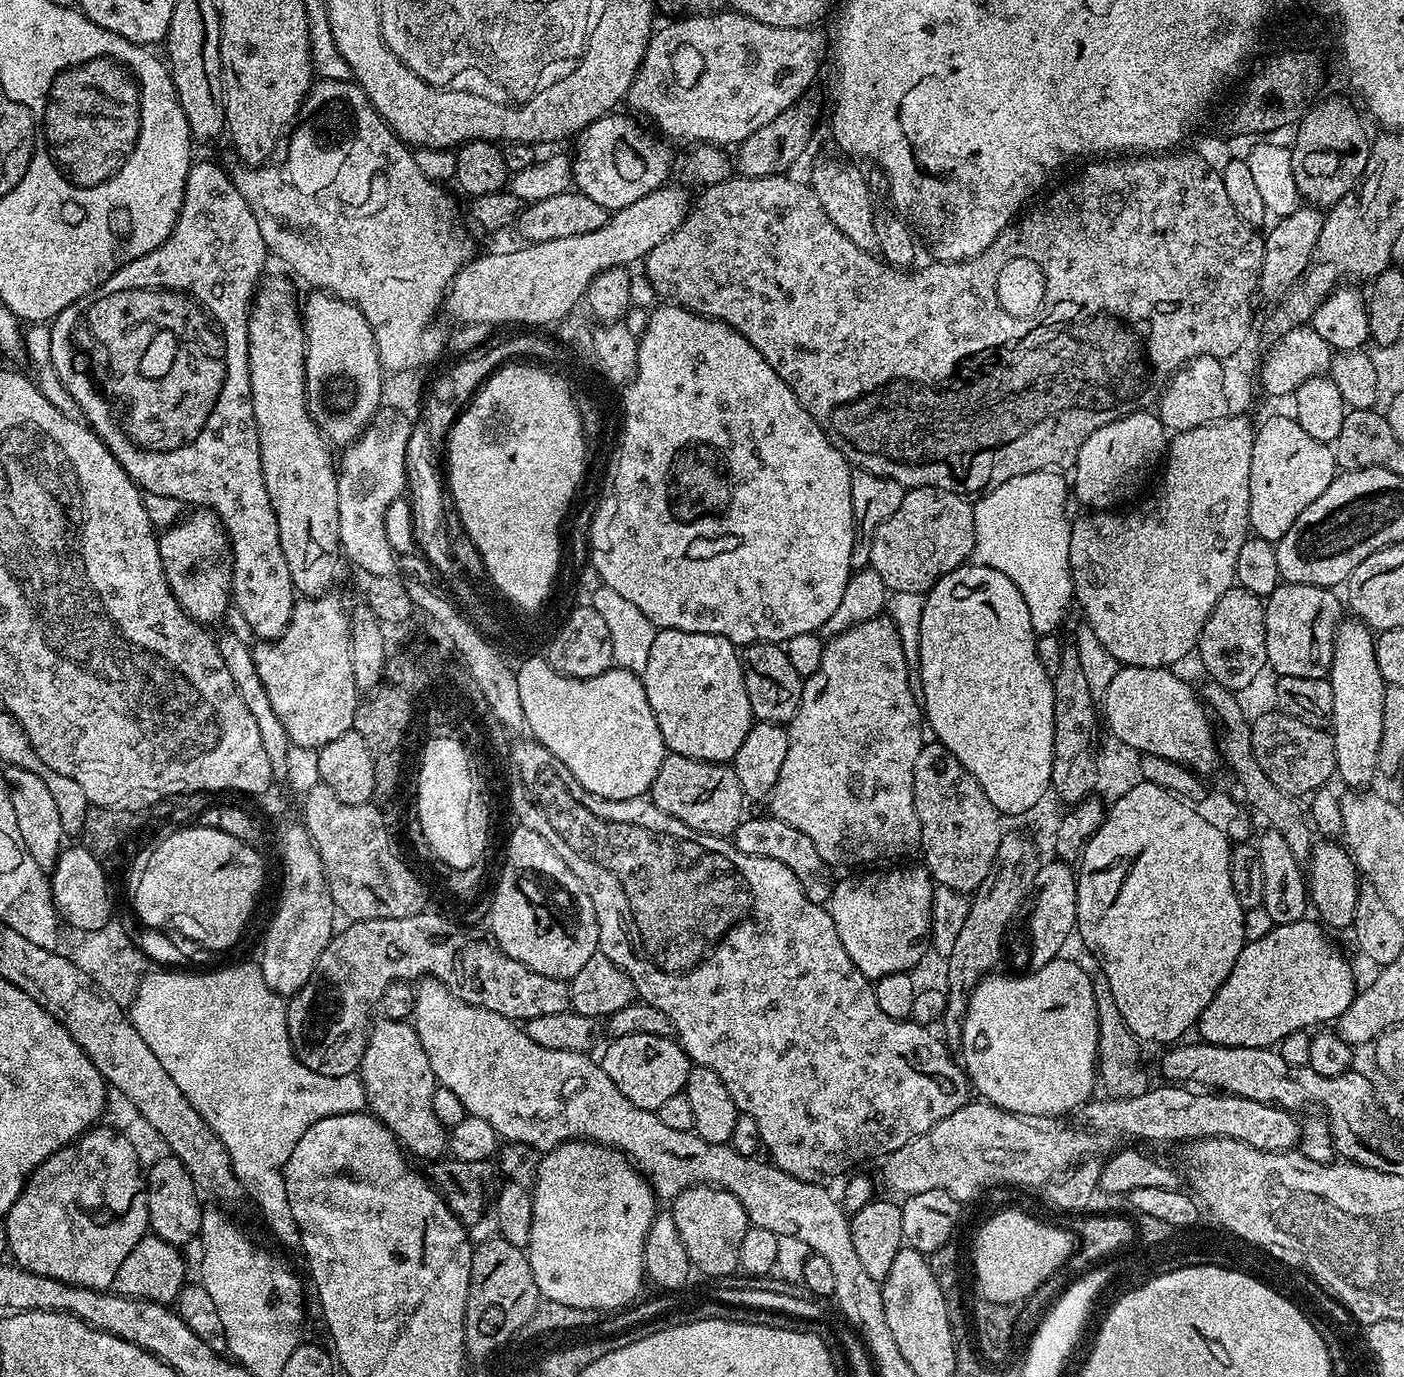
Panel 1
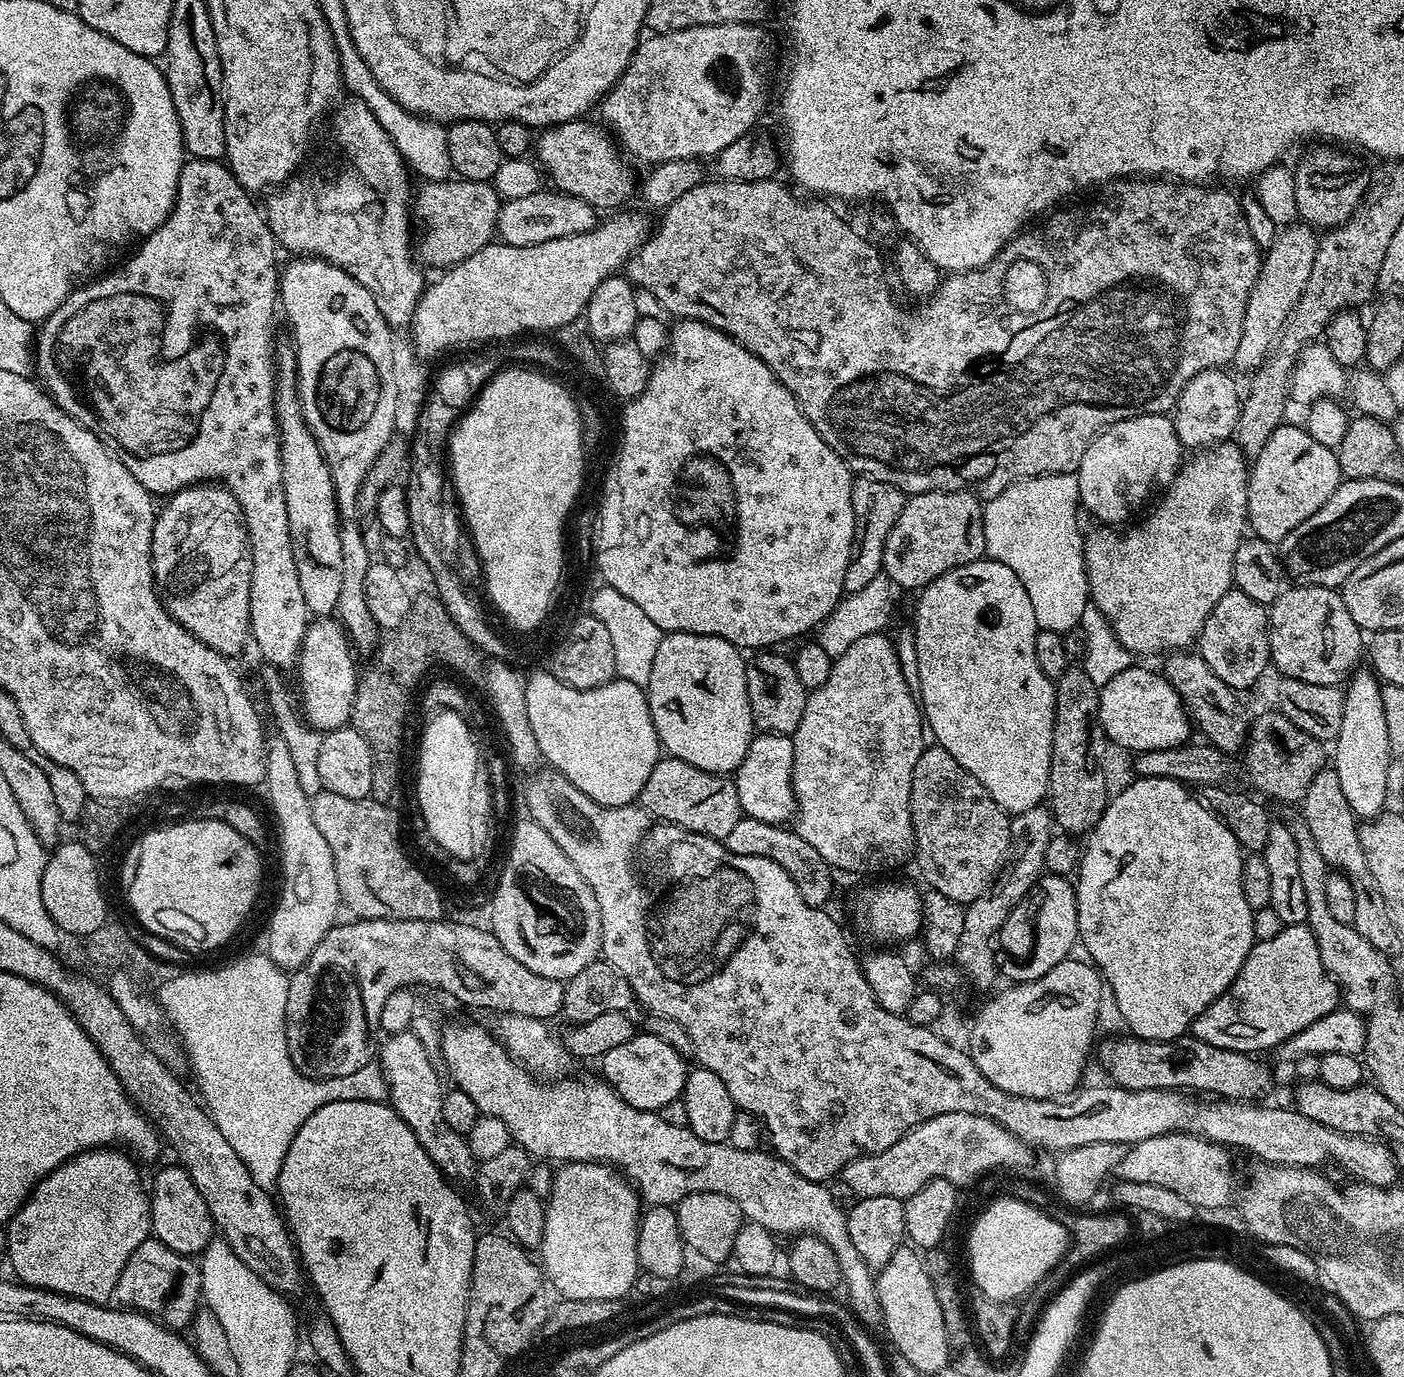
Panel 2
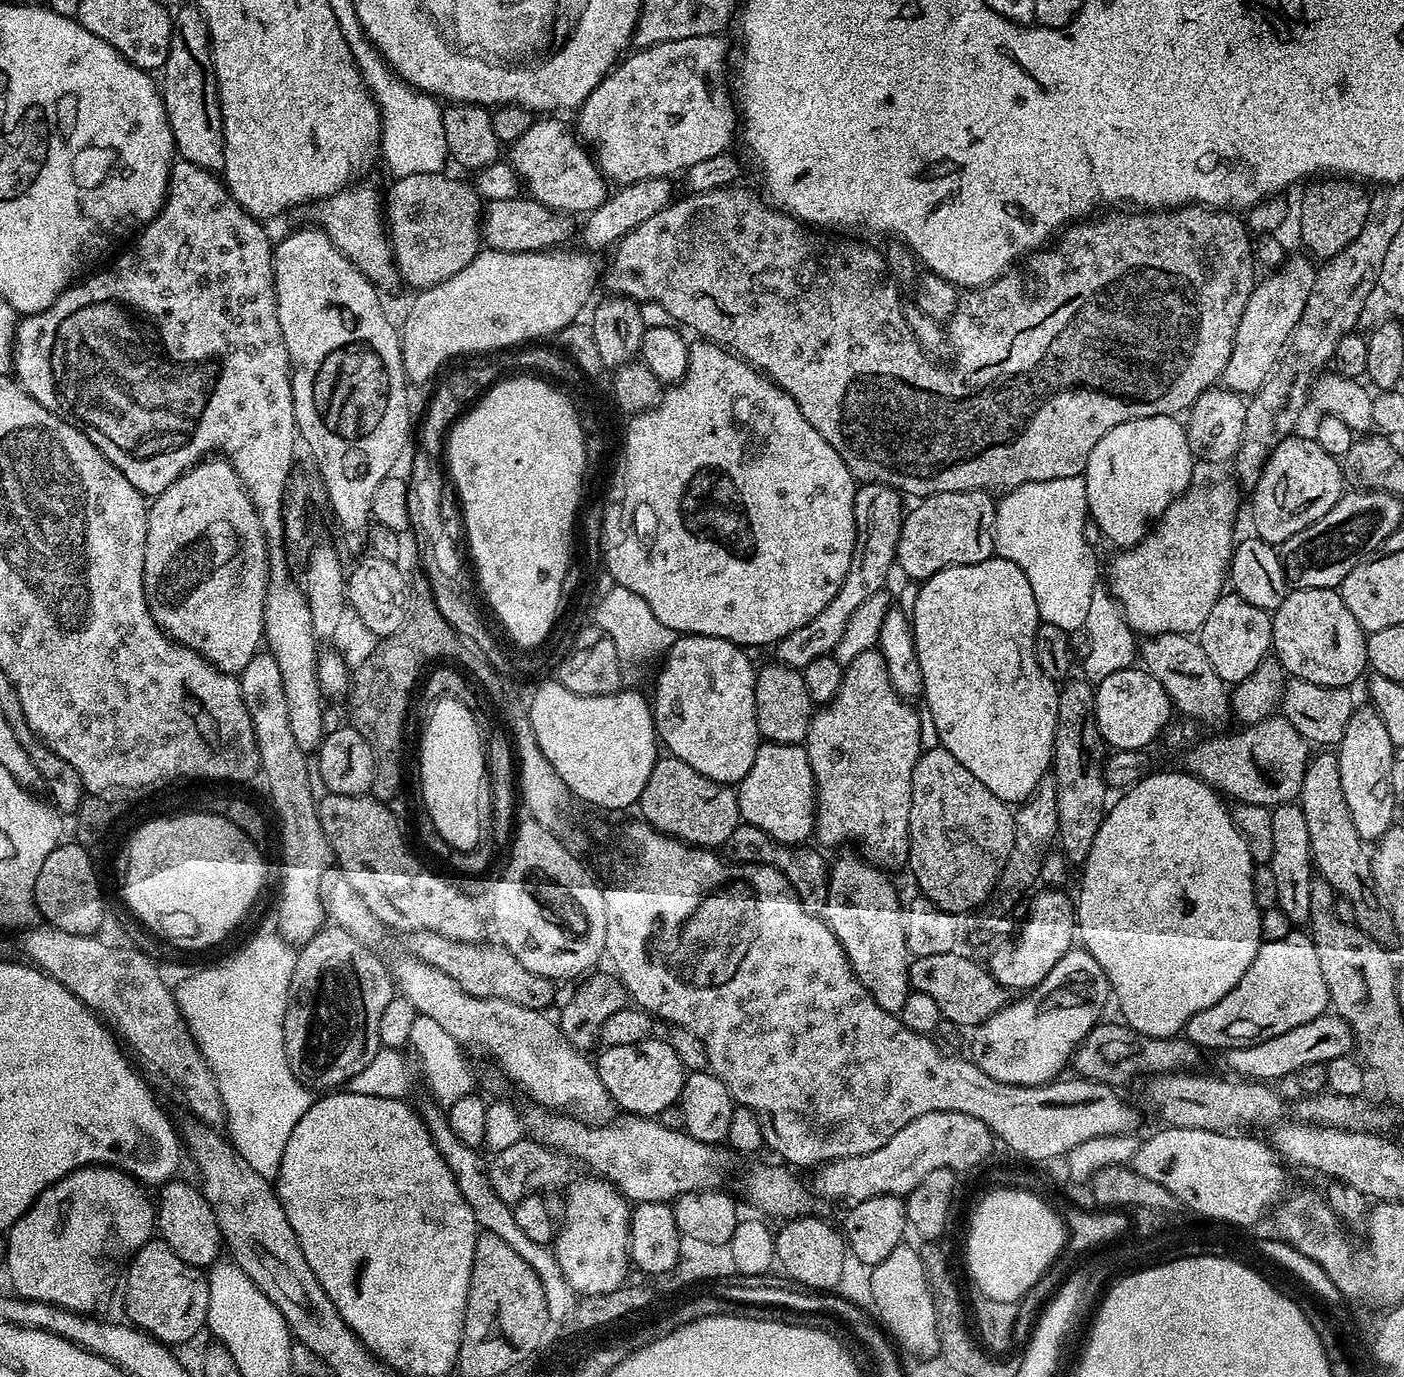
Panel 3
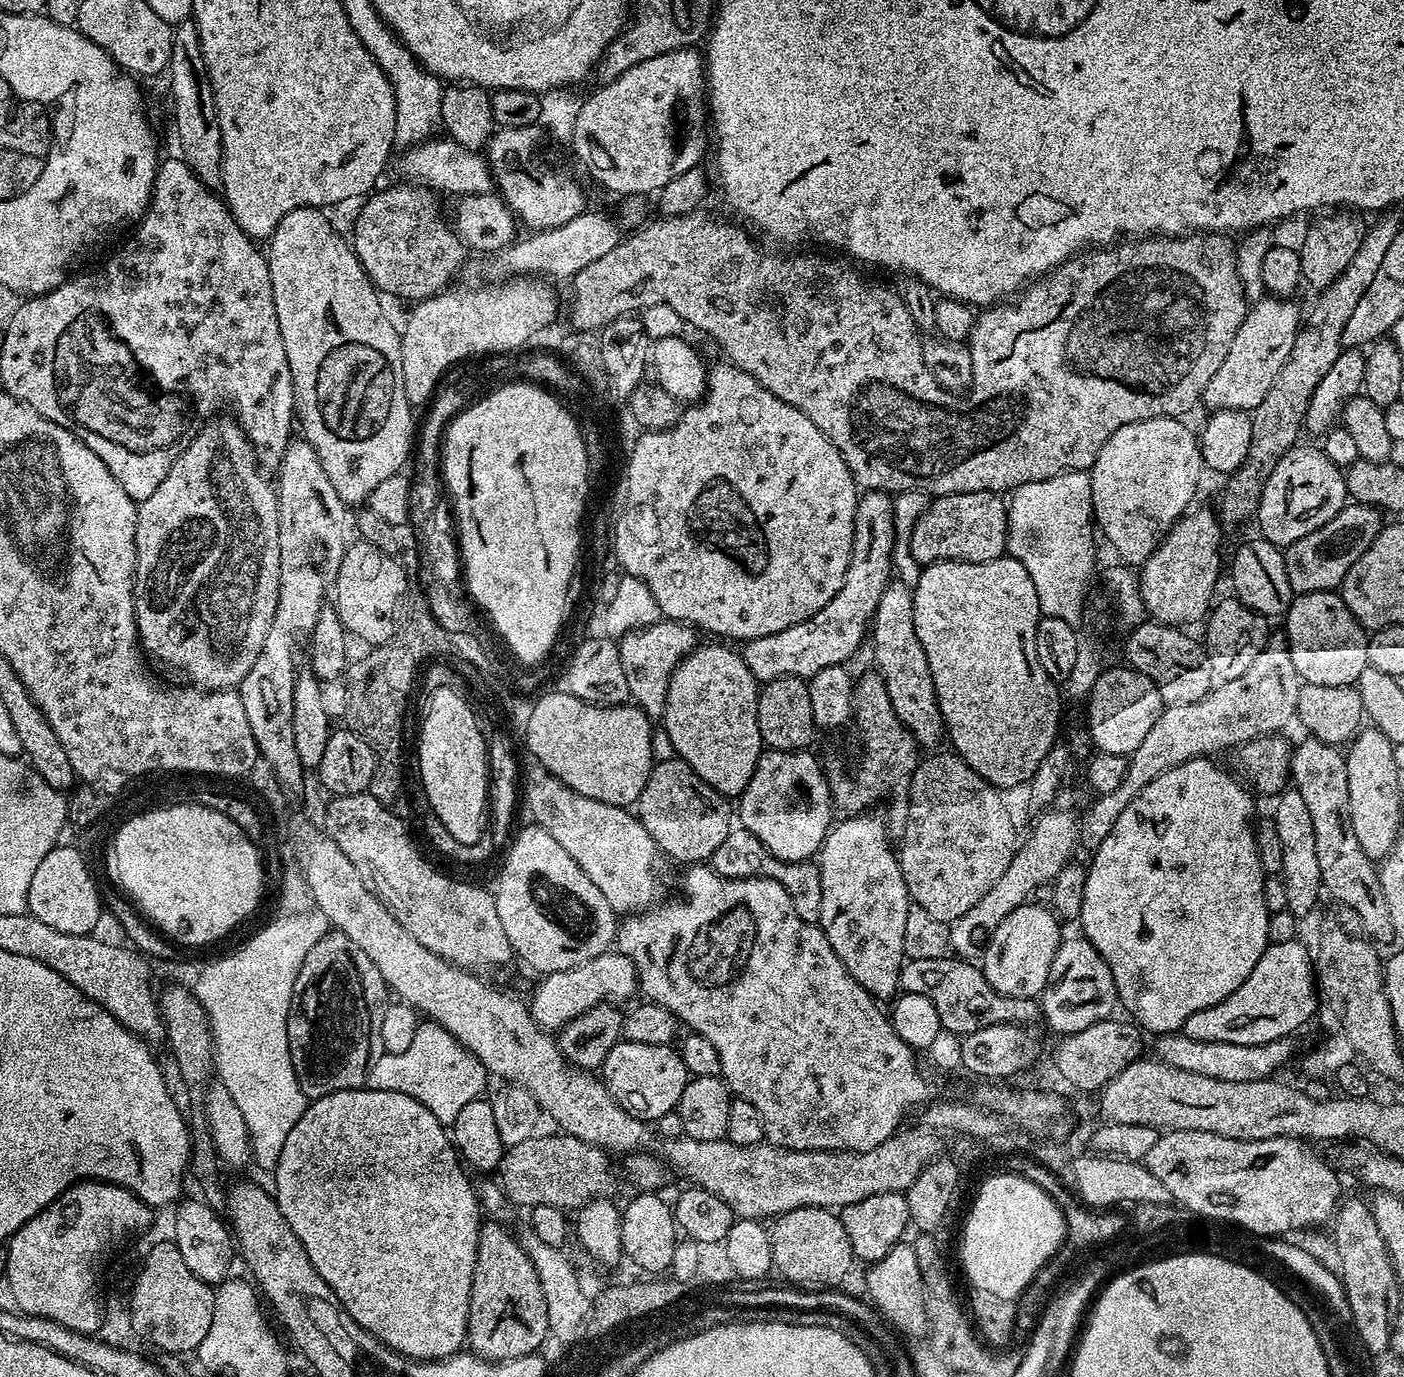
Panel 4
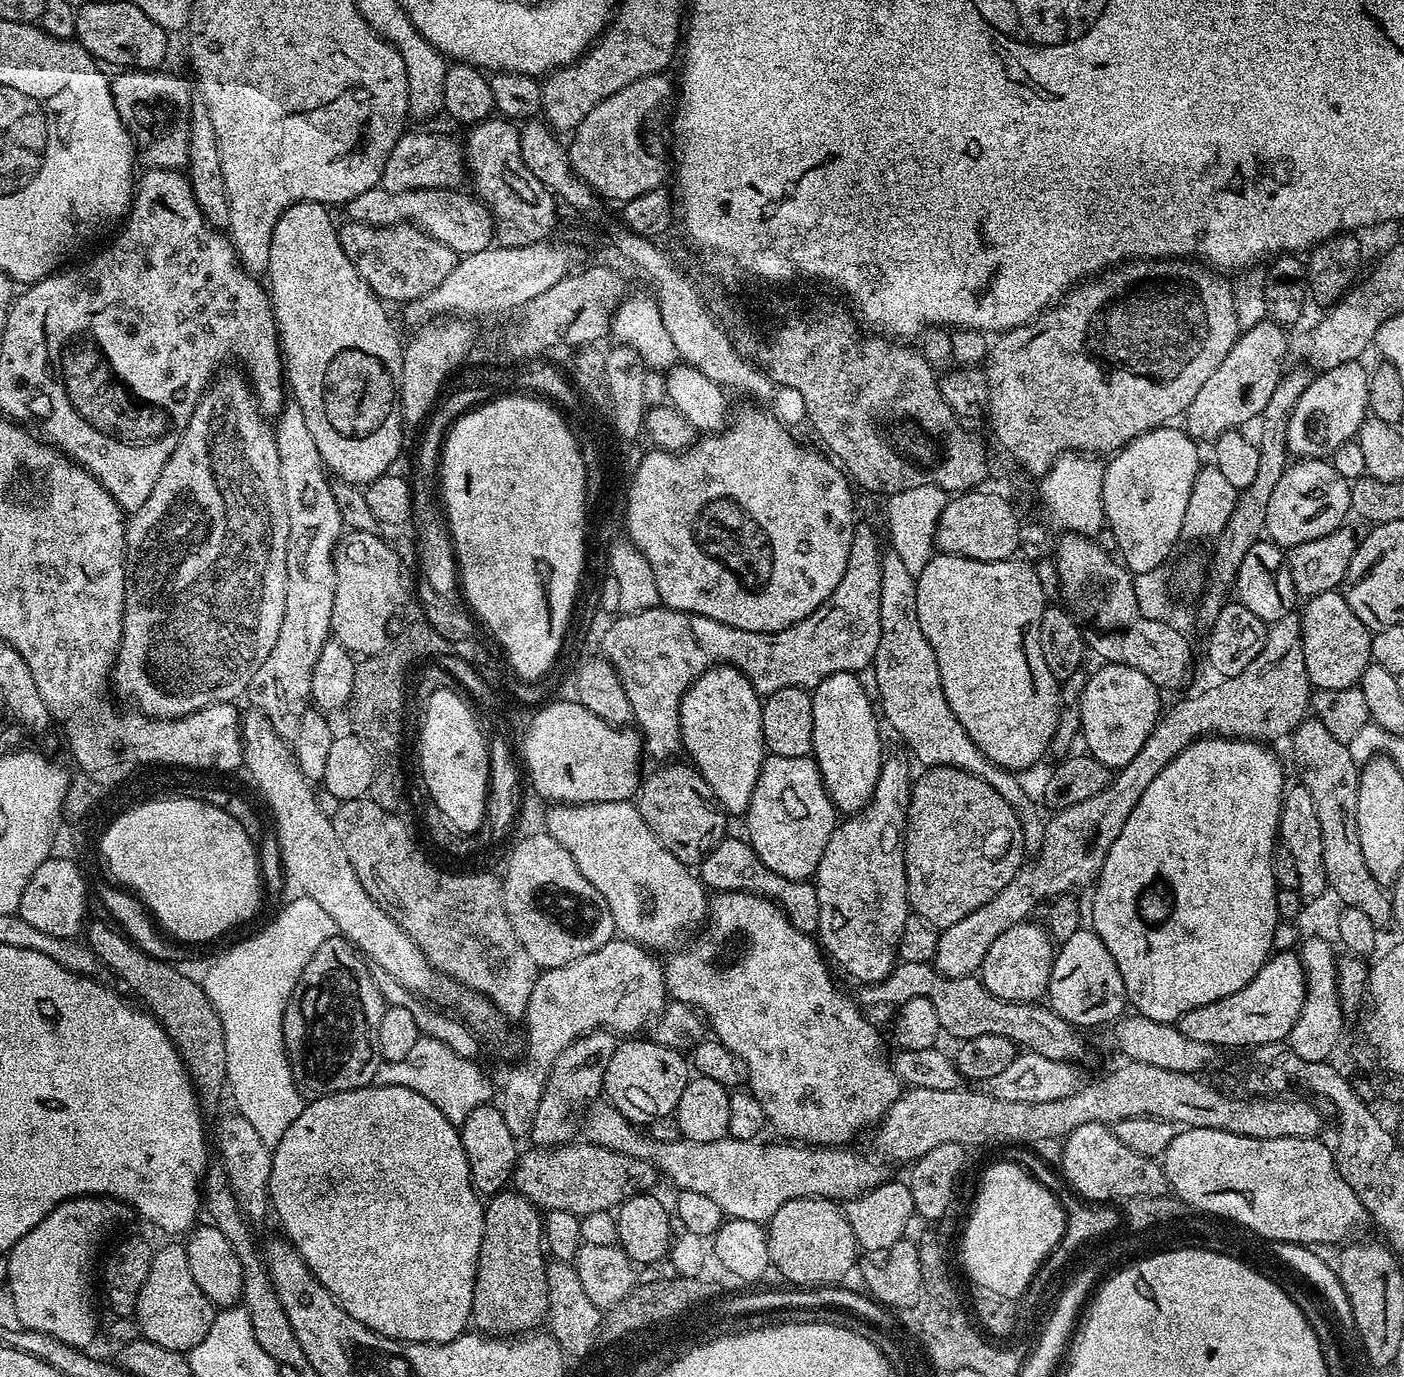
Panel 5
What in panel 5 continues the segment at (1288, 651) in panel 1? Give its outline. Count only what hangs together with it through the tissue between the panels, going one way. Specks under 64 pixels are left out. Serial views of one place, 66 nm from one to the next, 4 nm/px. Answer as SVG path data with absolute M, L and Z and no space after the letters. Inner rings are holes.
M1339 591L1323 592L1307 597L1300 617L1300 641L1306 658L1306 674L1317 689L1342 690L1359 685L1362 674L1372 658L1372 632L1350 610Z

